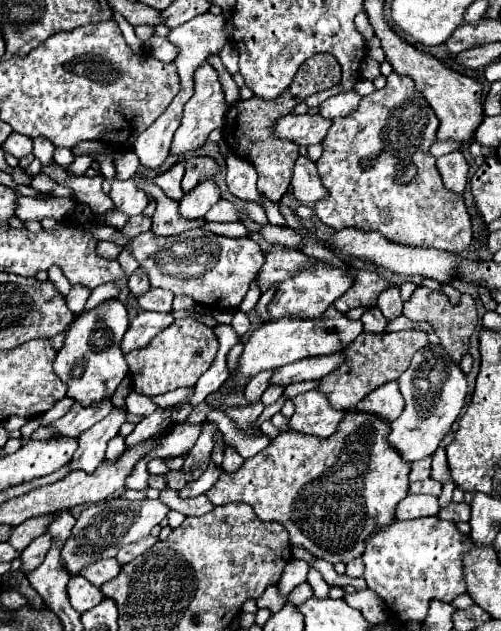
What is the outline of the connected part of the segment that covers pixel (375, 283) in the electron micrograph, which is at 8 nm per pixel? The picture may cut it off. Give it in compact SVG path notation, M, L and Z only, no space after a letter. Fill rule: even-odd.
M354 269L354 275L356 275L356 283L354 283L352 291L342 295L334 303L334 307L342 313L346 313L348 309L354 309L354 307L370 307L370 305L374 307L378 295L384 289L392 287L392 281L376 271L356 271Z

